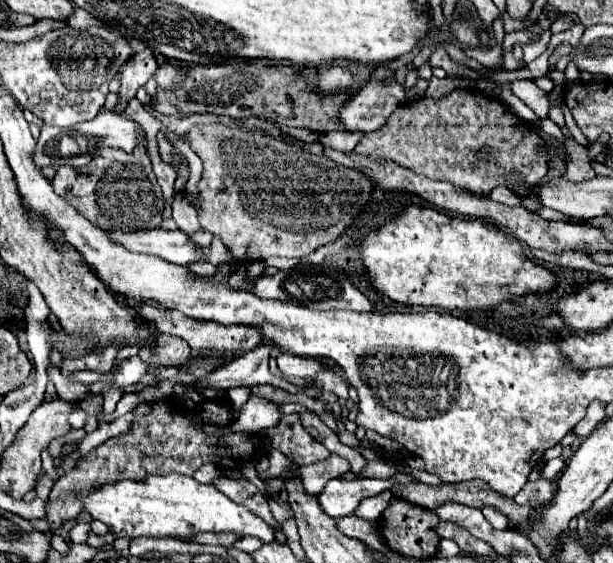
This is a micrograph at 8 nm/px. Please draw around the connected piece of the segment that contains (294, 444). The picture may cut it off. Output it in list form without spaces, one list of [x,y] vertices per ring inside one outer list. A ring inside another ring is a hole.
[[[296,414],[284,416],[274,428],[268,430],[268,434],[272,446],[280,450],[284,456],[288,456],[292,462],[298,462],[298,466],[324,460],[330,454],[302,428],[300,418]]]

